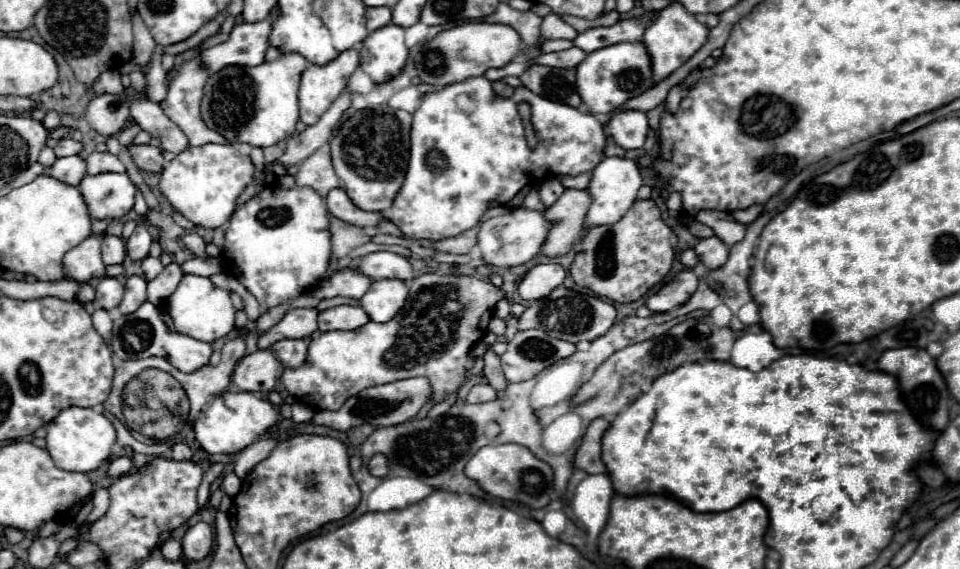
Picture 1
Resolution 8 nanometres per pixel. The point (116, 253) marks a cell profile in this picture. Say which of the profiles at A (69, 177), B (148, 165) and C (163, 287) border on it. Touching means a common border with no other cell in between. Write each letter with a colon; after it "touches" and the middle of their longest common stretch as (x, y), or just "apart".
A: apart
B: apart
C: apart

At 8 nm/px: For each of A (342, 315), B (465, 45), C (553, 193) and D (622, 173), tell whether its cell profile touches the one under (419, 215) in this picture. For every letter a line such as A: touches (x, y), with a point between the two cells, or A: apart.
A: apart
B: touches (459, 81)
C: touches (549, 178)
D: touches (597, 164)

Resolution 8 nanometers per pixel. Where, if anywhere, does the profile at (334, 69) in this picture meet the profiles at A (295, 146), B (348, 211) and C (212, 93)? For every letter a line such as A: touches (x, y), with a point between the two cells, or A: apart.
A: touches (328, 108)
B: apart
C: touches (298, 92)

